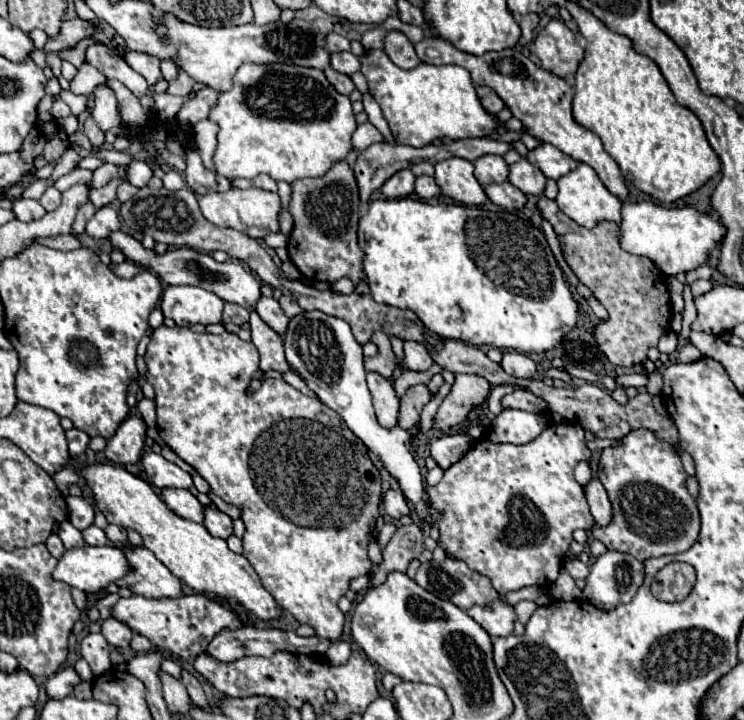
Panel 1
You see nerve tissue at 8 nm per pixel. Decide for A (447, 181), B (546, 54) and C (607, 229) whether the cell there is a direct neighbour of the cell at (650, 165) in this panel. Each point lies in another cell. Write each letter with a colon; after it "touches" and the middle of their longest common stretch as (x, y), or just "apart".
A: apart
B: touches (580, 63)
C: apart

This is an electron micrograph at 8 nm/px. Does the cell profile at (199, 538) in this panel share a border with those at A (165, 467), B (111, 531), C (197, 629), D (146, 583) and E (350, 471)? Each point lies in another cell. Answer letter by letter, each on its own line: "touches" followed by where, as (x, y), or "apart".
A: touches (150, 484)
B: touches (118, 525)
C: touches (206, 595)
D: touches (162, 563)
E: touches (262, 582)

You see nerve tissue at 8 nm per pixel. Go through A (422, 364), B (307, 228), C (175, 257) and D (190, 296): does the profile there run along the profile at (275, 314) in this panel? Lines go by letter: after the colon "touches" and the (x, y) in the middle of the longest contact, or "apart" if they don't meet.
A: apart
B: apart
C: touches (256, 302)
D: apart

